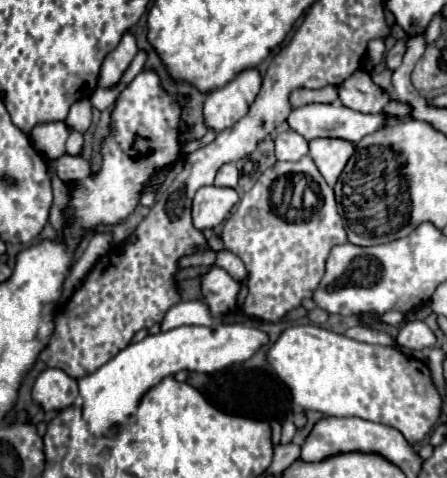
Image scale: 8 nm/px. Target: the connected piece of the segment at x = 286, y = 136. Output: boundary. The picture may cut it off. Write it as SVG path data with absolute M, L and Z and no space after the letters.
M294 130L282 132L274 138L274 154L278 160L296 162L304 154L308 154L308 142L304 138L300 138L300 134L296 134Z

